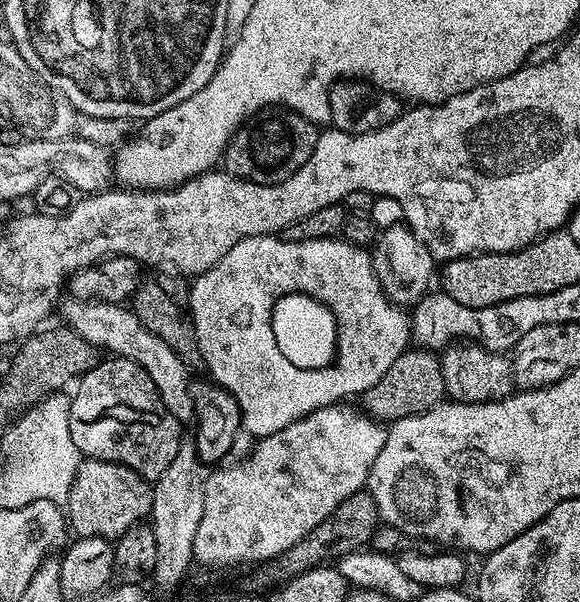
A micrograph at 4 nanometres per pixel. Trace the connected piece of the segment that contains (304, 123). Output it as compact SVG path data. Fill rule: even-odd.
M265 111L246 120L241 128L229 138L223 154L223 165L234 177L254 181L256 185L278 185L313 154L317 145L319 129L309 118L292 111Z

